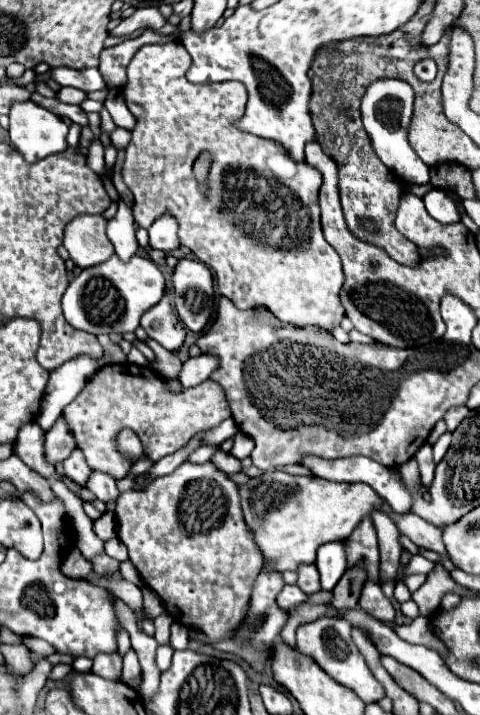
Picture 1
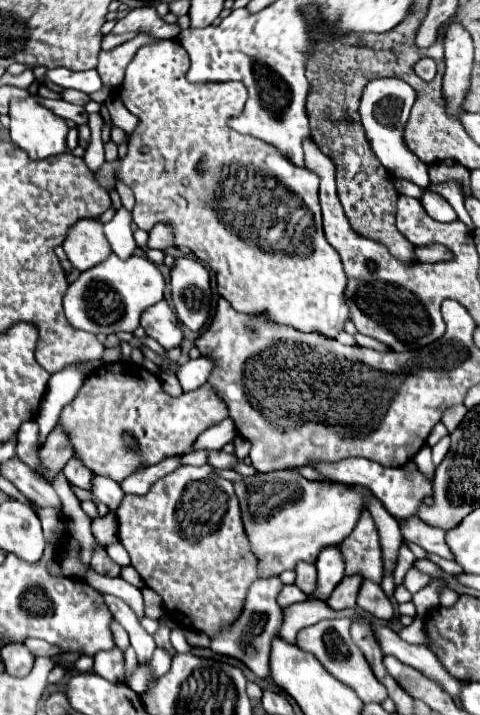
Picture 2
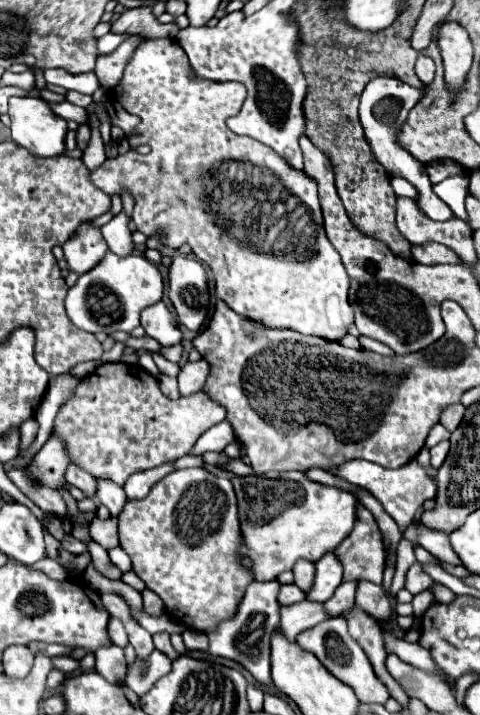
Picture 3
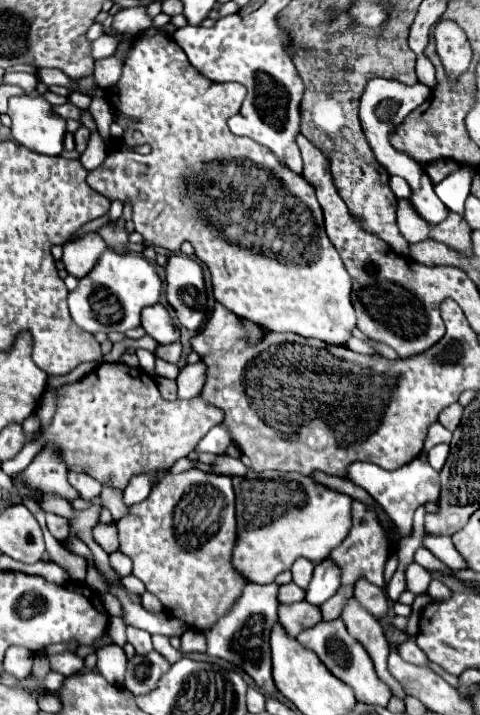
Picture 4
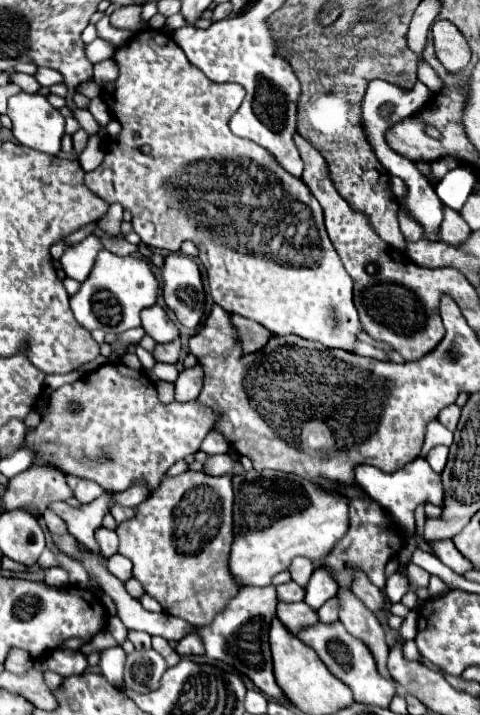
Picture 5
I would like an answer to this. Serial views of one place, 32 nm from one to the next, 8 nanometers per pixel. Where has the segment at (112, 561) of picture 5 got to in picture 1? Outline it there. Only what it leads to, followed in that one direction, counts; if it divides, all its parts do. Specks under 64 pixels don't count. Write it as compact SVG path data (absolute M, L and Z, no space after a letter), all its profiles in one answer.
M117 537L104 542L104 548L106 548L106 554L112 556L112 558L116 558L118 562L122 562L122 560L128 558L128 552L126 552L124 544Z

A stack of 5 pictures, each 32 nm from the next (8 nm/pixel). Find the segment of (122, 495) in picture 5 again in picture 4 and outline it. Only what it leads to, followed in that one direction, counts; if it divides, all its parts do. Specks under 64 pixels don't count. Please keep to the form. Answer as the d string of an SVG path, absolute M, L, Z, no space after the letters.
M160 470L160 472L156 472L156 476L134 476L124 490L124 502L136 504L136 502L144 500L150 494L150 488L154 486L152 480L160 480L164 474L168 474L168 470Z

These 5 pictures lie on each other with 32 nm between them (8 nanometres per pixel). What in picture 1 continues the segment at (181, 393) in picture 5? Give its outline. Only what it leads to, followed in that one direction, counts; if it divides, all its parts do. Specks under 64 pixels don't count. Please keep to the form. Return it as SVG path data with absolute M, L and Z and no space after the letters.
M200 354L196 358L188 358L182 366L182 372L178 376L178 380L184 386L196 386L204 380L210 378L210 374L220 366L218 356L208 356L208 354Z

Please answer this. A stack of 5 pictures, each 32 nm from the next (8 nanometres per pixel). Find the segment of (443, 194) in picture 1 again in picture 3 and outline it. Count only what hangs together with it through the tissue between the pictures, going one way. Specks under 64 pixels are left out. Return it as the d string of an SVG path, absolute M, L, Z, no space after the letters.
M374 78L368 82L368 86L362 92L360 98L360 122L364 126L364 134L368 138L368 144L376 156L376 160L392 174L392 176L400 176L406 178L408 182L412 182L418 188L418 206L420 210L430 218L430 220L450 220L454 218L454 212L450 210L450 206L440 200L434 192L432 192L432 184L430 178L426 174L426 166L422 162L418 162L416 158L412 158L410 152L406 152L400 144L398 144L398 134L412 110L412 106L422 98L422 90L412 88L408 84L404 84L398 78Z

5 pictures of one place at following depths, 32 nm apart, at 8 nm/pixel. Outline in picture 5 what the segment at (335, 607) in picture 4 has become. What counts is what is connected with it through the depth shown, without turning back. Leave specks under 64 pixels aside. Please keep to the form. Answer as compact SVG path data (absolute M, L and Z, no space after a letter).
M334 596L334 598L330 598L320 610L318 610L318 616L320 616L320 620L322 622L336 622L338 620L338 610L340 610L340 600L338 600L338 596Z

